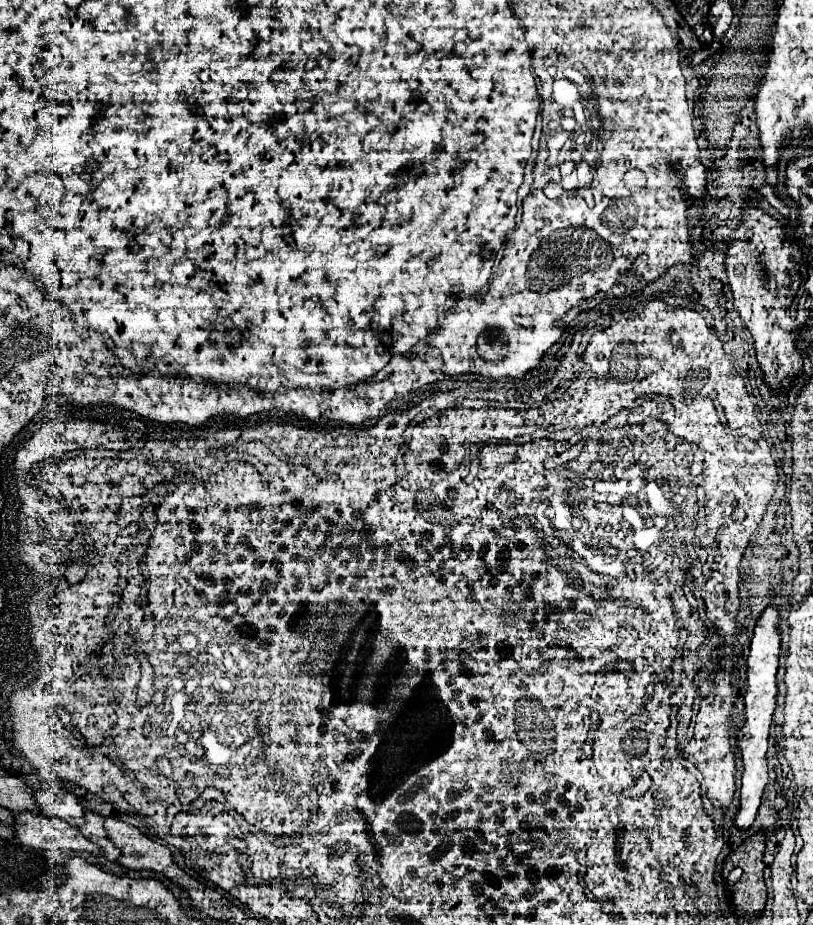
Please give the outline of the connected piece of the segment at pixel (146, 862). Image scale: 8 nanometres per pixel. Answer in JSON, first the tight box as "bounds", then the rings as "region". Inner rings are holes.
{"bounds":[105,817,187,889],"region":[[[105,817],[105,831],[109,841],[121,851],[119,865],[127,869],[147,869],[159,871],[167,875],[173,883],[179,883],[187,889],[187,873],[173,865],[173,857],[169,847],[155,843],[153,839],[145,837],[137,827],[123,823],[115,817]],[[173,871],[173,877],[171,877]]]}

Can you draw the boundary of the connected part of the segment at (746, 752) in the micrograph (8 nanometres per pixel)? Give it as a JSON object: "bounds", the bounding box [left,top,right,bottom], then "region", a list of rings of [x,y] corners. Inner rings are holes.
{"bounds":[735,603,781,829],"region":[[[769,603],[755,625],[751,639],[751,653],[747,657],[747,693],[745,693],[745,725],[739,729],[737,745],[743,757],[743,785],[741,785],[741,807],[735,817],[739,829],[751,827],[761,803],[761,795],[767,785],[767,739],[773,723],[773,711],[777,707],[777,667],[781,655],[781,631],[779,631],[779,607]]]}

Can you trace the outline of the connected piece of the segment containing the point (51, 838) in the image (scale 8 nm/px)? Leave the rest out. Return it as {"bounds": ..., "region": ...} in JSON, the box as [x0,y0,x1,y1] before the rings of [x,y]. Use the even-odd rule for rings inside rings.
{"bounds":[15,811,101,853],"region":[[[31,811],[15,815],[15,837],[23,845],[37,849],[101,853],[101,847],[91,843],[77,827],[57,817],[43,817]]]}

